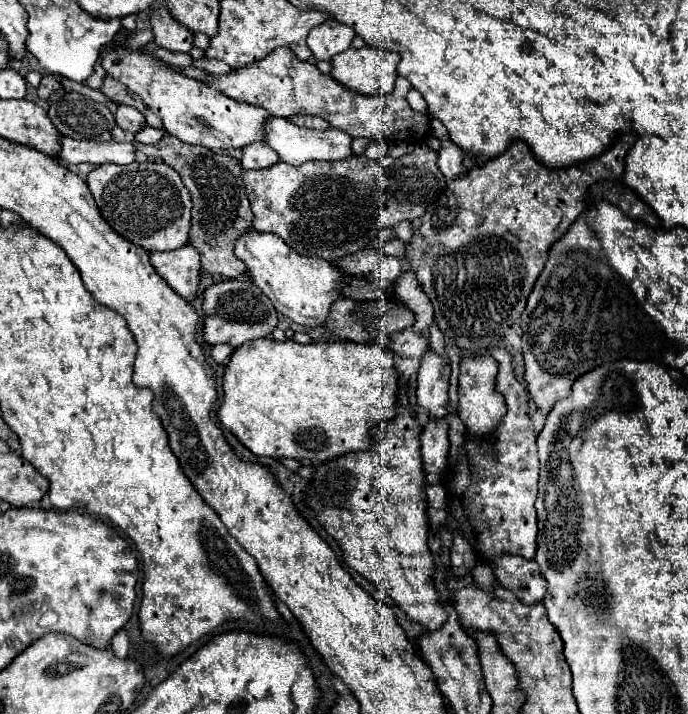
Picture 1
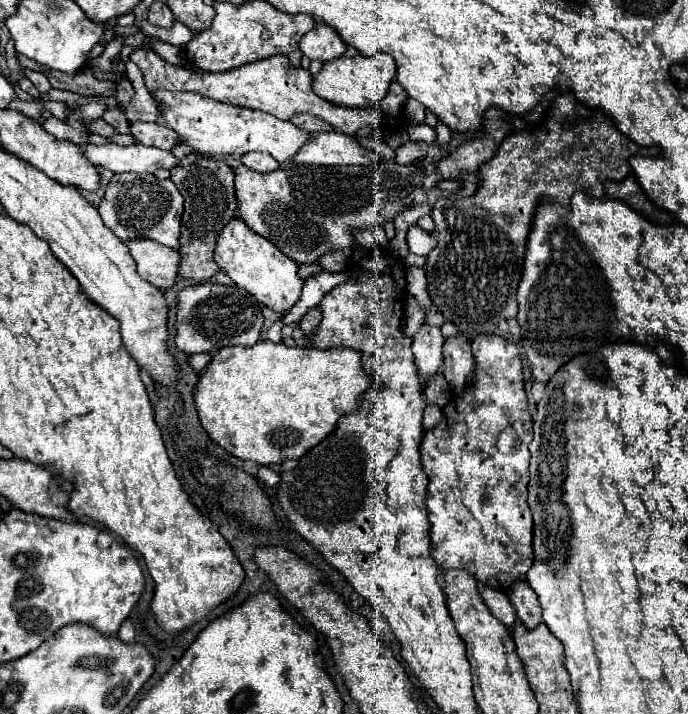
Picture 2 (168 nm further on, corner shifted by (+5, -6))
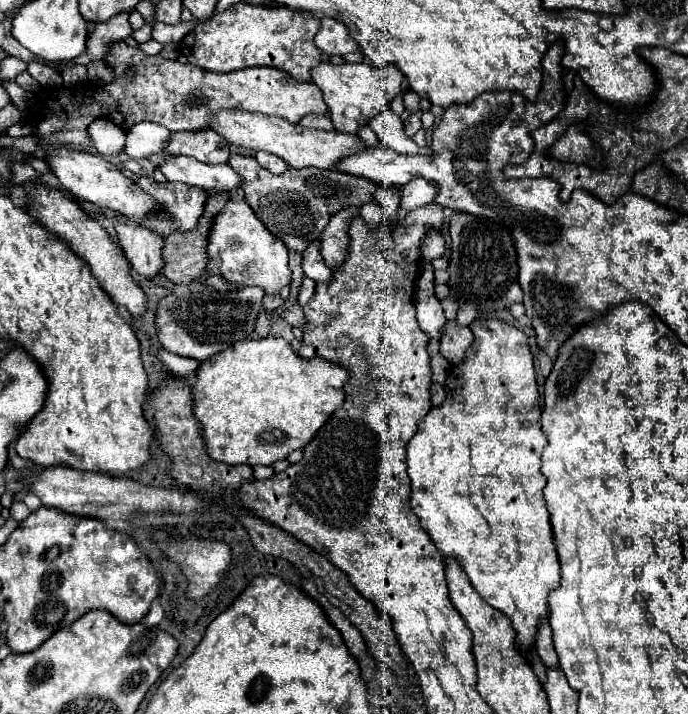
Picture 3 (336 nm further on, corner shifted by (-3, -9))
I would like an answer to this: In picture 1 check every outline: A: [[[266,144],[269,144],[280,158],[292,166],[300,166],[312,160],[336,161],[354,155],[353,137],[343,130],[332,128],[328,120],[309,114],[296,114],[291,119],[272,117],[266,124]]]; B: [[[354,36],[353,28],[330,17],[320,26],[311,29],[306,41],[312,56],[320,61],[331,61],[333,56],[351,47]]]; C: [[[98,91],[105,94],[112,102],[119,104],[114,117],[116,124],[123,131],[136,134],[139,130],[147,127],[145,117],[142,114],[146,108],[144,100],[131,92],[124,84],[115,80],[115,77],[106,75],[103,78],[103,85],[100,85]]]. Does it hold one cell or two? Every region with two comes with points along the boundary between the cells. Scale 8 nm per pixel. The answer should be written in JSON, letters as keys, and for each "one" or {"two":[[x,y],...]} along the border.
{"A":{"two":[[290,119],[296,125],[304,127],[322,130],[330,127]]},"B":"one","C":{"two":[[119,105],[131,105],[141,113]]}}

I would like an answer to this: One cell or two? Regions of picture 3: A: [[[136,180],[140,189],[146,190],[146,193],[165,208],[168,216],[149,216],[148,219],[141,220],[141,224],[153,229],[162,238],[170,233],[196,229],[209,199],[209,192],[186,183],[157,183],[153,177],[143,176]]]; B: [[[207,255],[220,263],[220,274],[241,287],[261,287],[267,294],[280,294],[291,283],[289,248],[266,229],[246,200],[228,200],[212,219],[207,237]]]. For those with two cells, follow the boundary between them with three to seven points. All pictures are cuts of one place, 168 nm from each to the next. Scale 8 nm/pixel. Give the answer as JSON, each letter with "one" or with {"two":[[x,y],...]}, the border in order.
{"A":"one","B":"one"}

